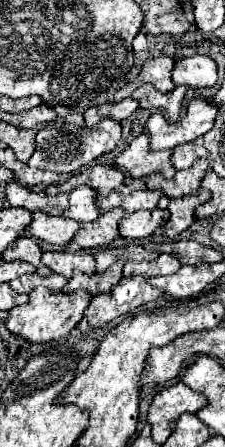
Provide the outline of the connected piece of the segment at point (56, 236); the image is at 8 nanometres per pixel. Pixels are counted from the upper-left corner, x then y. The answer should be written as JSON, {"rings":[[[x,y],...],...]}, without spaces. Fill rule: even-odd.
{"rings":[[[34,212],[32,214],[32,222],[28,226],[28,234],[36,240],[48,242],[48,244],[56,244],[56,246],[64,246],[72,240],[72,236],[80,230],[80,222],[76,220],[66,220],[62,216],[50,216],[50,214],[42,214],[42,212]]]}

